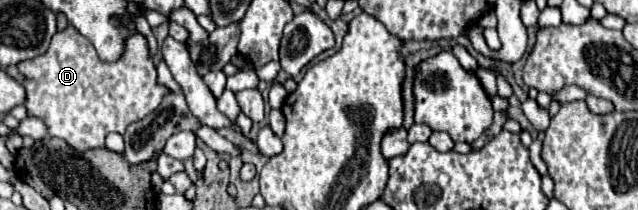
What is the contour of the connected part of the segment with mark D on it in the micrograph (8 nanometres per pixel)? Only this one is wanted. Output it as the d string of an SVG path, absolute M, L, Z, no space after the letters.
M68 26L64 32L54 34L52 44L46 54L42 54L40 58L22 62L18 68L26 76L26 80L24 80L24 88L26 88L24 106L28 108L28 114L42 118L48 126L50 136L66 140L70 146L76 146L76 150L102 148L104 140L110 132L124 134L128 124L144 118L146 114L156 110L160 100L170 92L168 88L160 86L156 82L156 76L158 76L156 66L148 56L148 44L142 34L134 34L132 38L128 38L124 58L108 64L98 58L96 50L88 42L88 38L84 38L78 30L72 30L72 26Z

